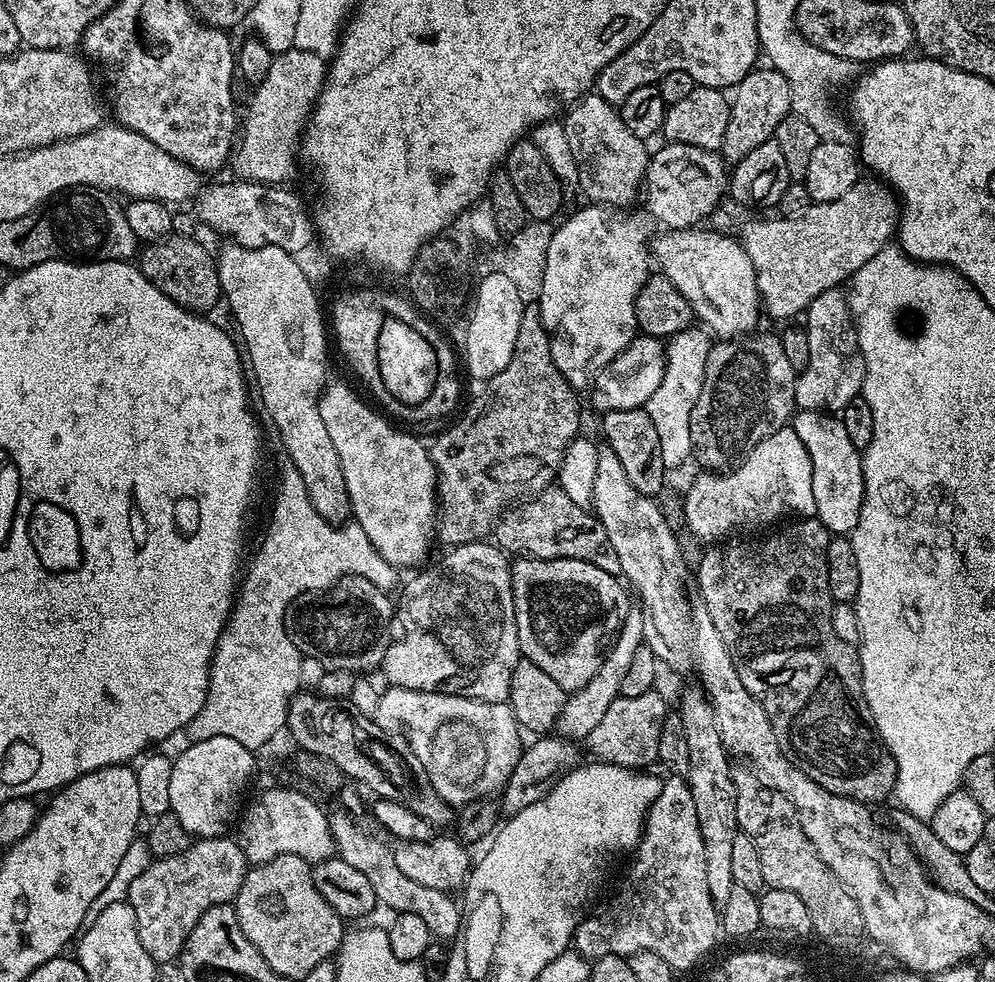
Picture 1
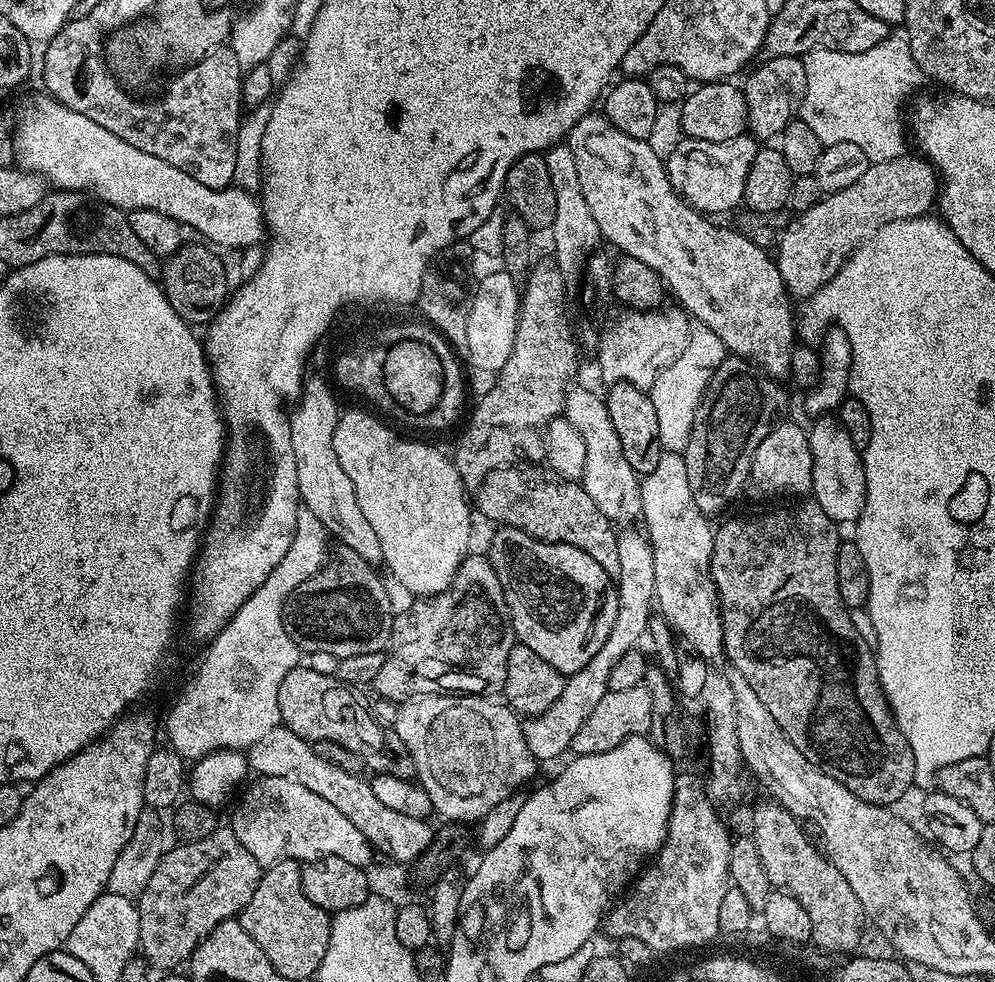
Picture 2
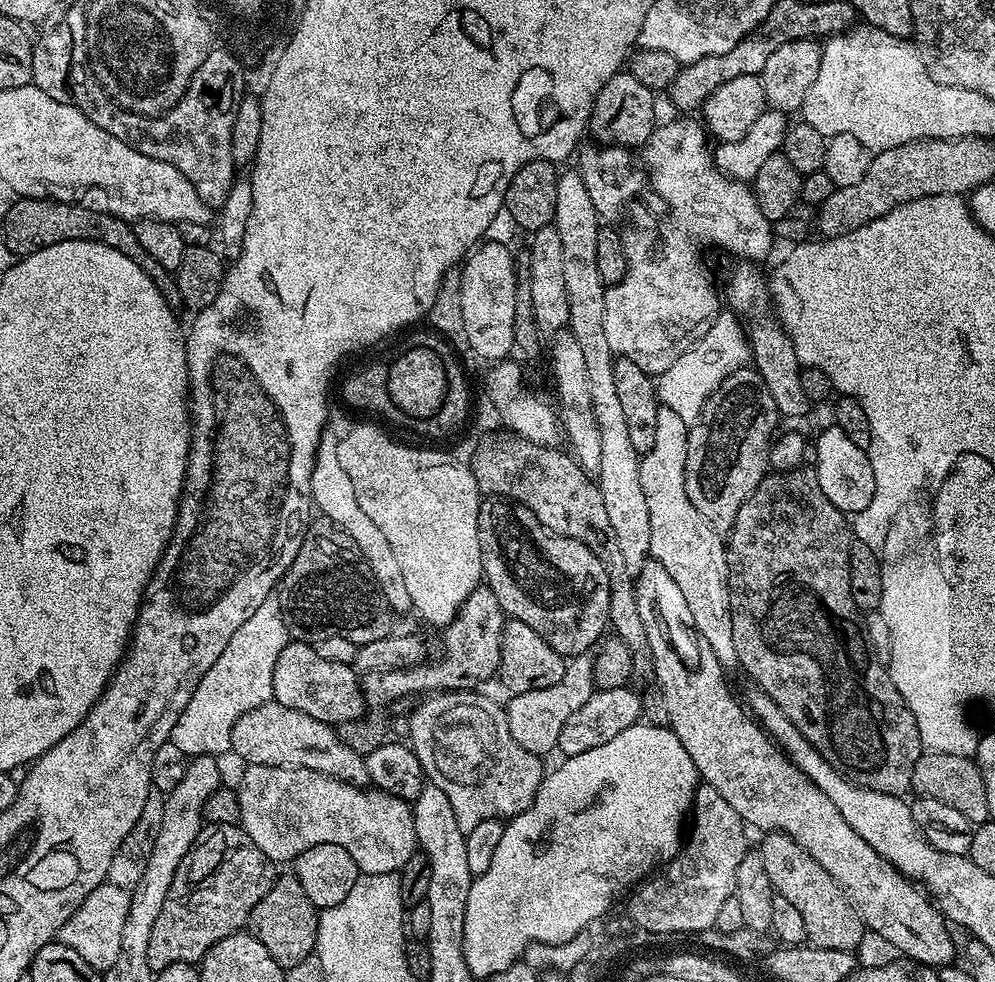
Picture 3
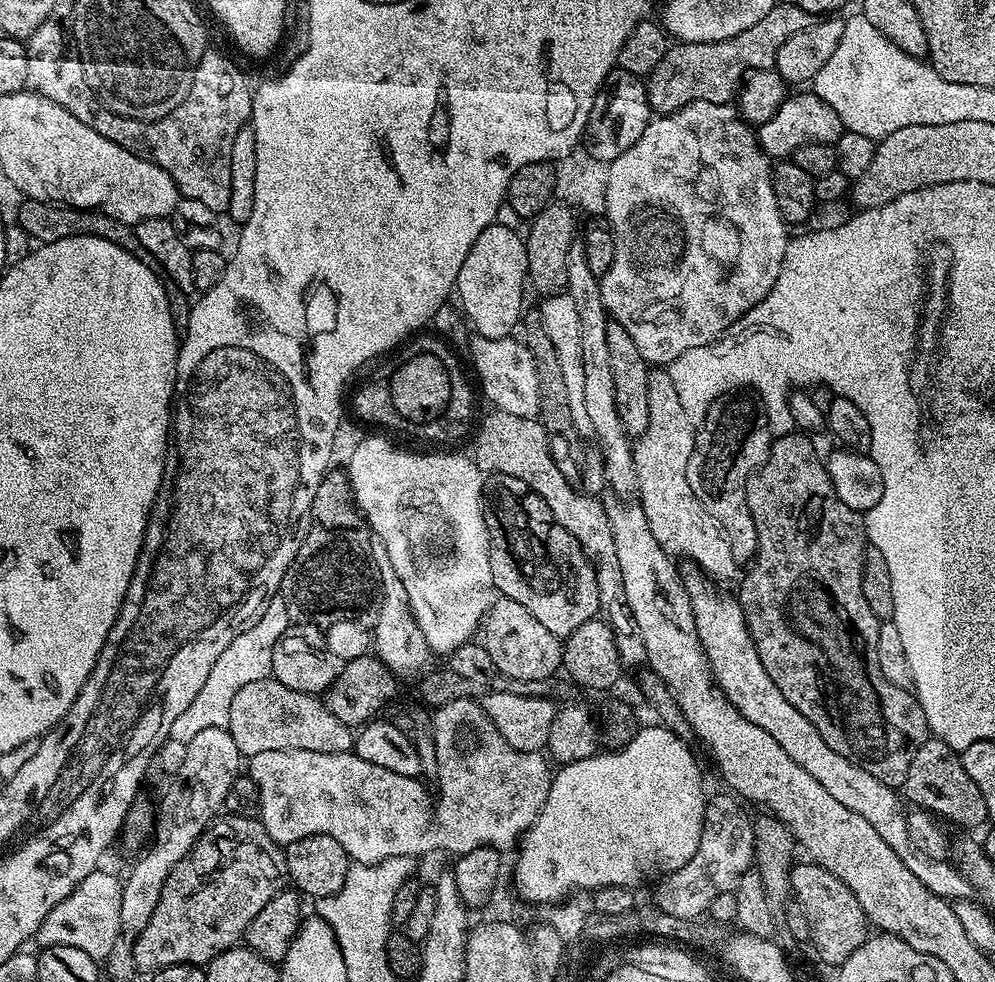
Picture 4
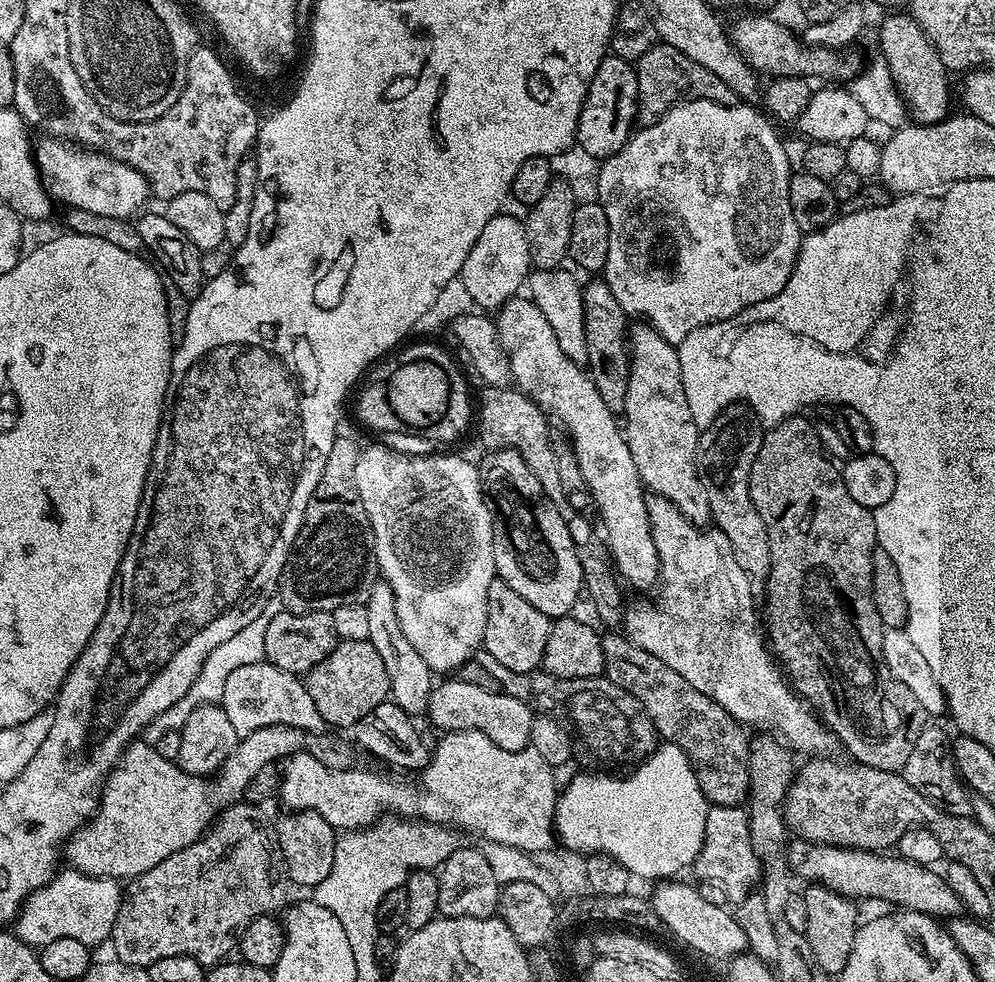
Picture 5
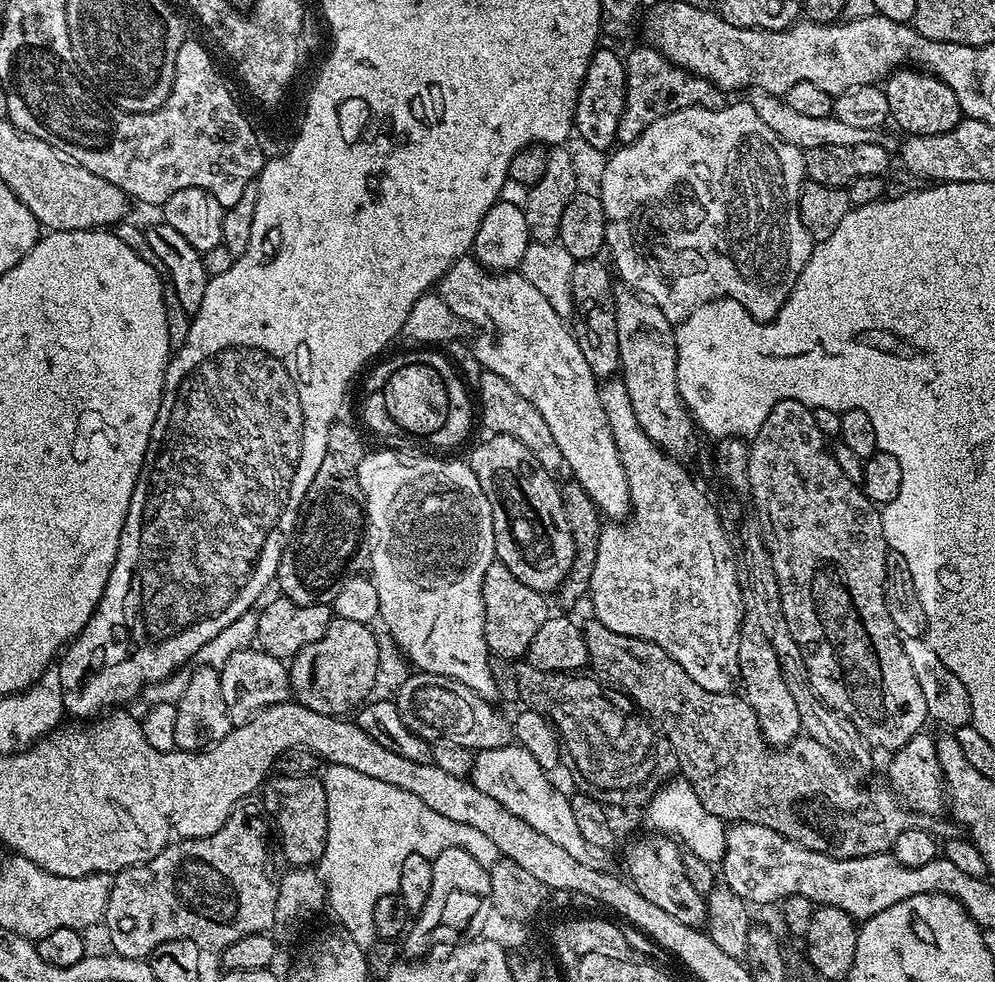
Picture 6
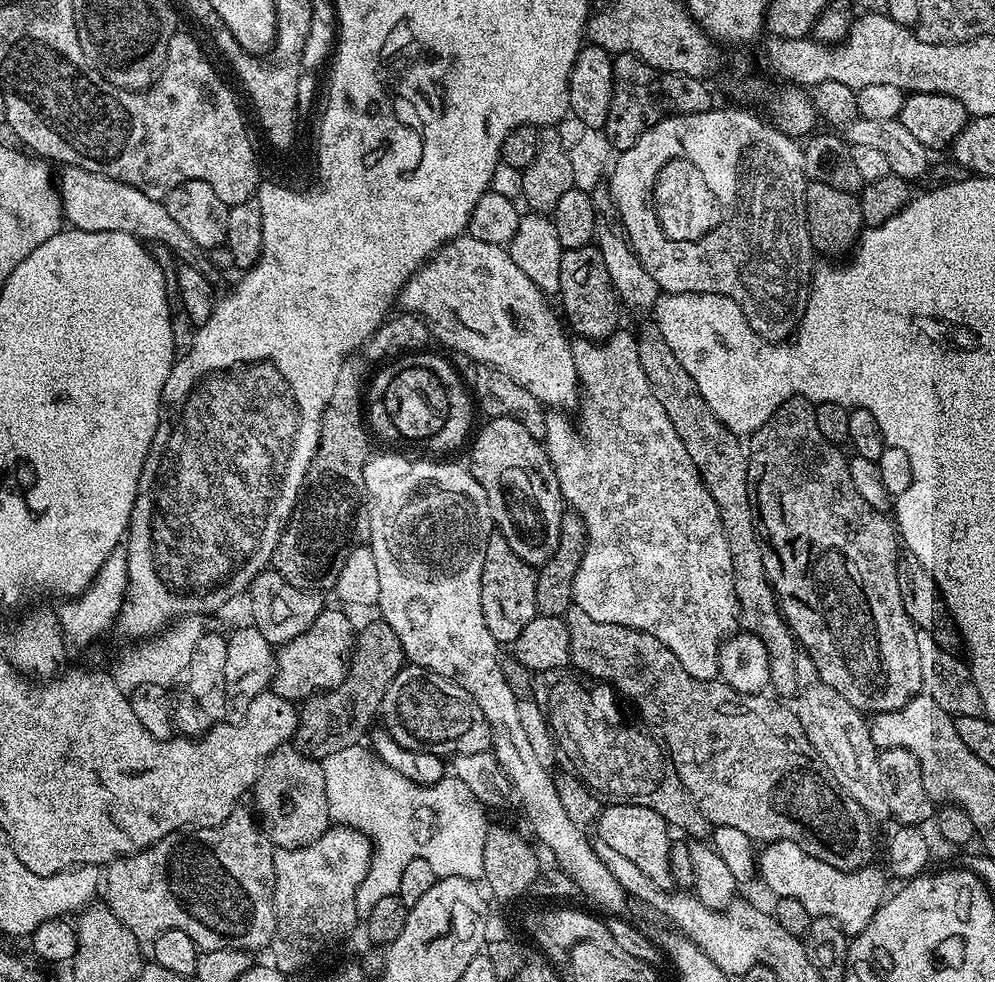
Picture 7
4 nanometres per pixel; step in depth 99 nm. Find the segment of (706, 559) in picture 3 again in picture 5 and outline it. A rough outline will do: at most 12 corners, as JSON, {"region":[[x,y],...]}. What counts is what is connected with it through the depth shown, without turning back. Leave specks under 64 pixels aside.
{"region":[[630,328],[622,431],[649,493],[709,523],[677,345]]}

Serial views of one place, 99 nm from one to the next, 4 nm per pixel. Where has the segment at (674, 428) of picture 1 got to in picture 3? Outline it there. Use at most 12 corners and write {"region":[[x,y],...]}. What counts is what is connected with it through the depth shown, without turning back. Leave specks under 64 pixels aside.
{"region":[[721,314],[658,376],[658,399],[689,426],[749,363],[745,325]]}

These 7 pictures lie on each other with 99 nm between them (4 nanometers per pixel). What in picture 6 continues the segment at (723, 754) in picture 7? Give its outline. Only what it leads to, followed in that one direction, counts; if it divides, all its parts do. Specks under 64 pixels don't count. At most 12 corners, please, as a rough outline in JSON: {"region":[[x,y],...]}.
{"region":[[583,630],[719,820],[835,860],[951,819],[859,788],[822,742],[769,744],[662,646]]}

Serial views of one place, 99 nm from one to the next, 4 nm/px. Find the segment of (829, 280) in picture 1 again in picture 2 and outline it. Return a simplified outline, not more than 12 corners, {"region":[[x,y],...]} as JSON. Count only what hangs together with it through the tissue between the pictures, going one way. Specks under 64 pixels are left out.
{"region":[[923,155],[869,163],[792,218],[774,248],[792,298],[813,296],[882,226],[927,216]]}

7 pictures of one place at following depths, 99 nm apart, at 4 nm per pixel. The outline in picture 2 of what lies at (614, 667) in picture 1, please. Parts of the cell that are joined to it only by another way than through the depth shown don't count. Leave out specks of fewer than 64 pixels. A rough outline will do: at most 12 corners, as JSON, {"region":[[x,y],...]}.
{"region":[[618,535],[618,618],[602,650],[565,679],[558,702],[523,721],[537,762],[571,749],[622,654],[654,616],[654,554]]}

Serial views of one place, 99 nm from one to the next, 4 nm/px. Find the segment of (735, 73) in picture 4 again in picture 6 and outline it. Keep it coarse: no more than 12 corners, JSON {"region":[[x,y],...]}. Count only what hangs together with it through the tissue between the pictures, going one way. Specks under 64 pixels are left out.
{"region":[[643,46],[624,56],[617,141],[683,108],[722,108],[717,84]]}

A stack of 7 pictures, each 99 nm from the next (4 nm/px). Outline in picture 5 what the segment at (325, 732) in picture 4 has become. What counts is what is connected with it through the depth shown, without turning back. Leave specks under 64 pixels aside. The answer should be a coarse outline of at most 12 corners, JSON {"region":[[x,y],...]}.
{"region":[[265,660],[226,678],[240,738],[282,724],[326,728],[305,681]]}

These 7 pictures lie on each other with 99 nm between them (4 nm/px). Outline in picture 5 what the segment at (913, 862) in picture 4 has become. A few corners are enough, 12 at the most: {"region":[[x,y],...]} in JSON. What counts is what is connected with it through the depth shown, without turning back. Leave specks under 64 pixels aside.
{"region":[[647,497],[660,597],[623,635],[804,758],[836,737],[790,687],[734,549]]}

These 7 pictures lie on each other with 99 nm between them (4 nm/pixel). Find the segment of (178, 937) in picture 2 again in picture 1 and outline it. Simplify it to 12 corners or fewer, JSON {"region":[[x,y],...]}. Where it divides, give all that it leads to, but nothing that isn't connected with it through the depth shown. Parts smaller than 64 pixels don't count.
{"region":[[227,835],[153,859],[131,883],[138,942],[179,957],[250,865]]}

